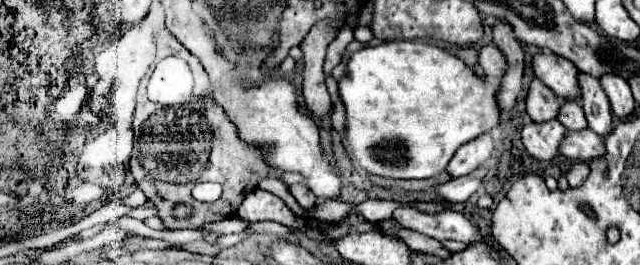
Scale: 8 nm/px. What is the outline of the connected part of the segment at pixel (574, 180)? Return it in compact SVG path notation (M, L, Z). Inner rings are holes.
M575 162L575 164L569 166L565 178L567 178L569 186L575 188L575 186L581 186L583 184L583 180L587 178L587 174L589 174L589 166L585 162Z

